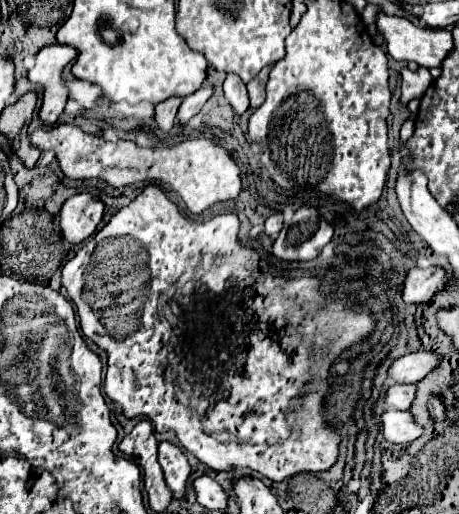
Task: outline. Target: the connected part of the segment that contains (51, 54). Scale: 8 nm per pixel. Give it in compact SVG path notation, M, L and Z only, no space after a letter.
M45 46L35 56L35 66L27 72L31 84L43 88L43 104L39 110L39 122L49 126L55 124L63 112L63 106L69 98L67 88L63 86L61 70L77 56L77 50L71 46Z

